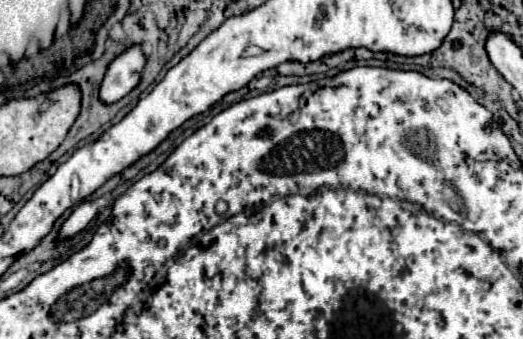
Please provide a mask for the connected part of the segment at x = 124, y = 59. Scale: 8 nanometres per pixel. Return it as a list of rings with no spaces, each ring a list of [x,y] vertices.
[[[131,46],[129,50],[119,54],[111,62],[105,74],[105,80],[101,84],[101,90],[99,90],[101,102],[115,104],[125,94],[129,94],[139,84],[143,66],[145,66],[145,56],[141,54],[139,46]]]

